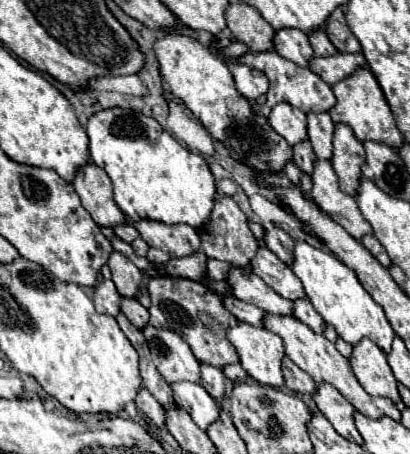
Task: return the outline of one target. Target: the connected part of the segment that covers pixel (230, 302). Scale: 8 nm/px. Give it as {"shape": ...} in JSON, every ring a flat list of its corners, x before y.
{"shape":[[224,296,224,306,238,320,248,322,252,326,262,326,262,318,264,318,264,310,262,308,258,308,254,304,248,304,248,302,242,302,242,300,234,298,234,296]]}

